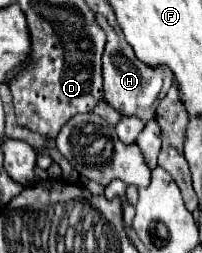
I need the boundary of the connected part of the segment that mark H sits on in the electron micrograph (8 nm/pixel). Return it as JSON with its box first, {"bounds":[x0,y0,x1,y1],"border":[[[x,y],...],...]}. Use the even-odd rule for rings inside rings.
{"bounds":[99,17,173,121],"border":[[[105,17],[99,19],[99,25],[107,33],[107,45],[103,53],[105,101],[117,111],[121,111],[121,115],[137,115],[143,121],[153,119],[157,109],[155,101],[163,99],[169,87],[173,85],[173,73],[169,73],[169,69],[165,69],[163,65],[159,65],[157,69],[149,69],[143,61],[137,61],[131,45],[125,41],[125,37],[121,37],[121,33],[113,25],[109,25]]]}

